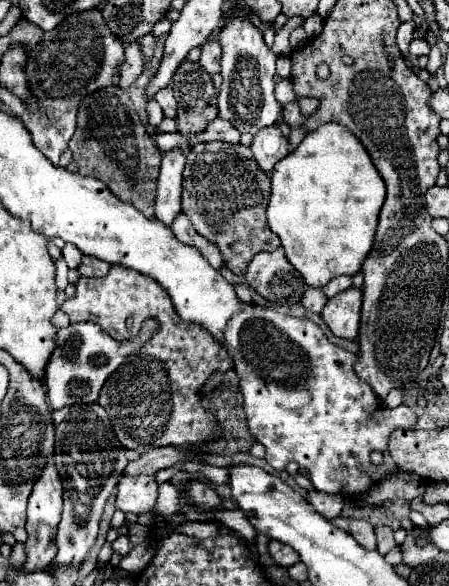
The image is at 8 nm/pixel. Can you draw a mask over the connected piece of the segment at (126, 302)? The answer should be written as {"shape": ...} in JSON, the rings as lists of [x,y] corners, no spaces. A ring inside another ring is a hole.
{"shape":[[[114,264],[114,266],[110,266],[110,272],[102,278],[80,278],[76,282],[76,296],[68,298],[60,306],[60,310],[68,314],[70,322],[94,322],[94,324],[102,326],[106,332],[110,332],[110,336],[116,340],[128,340],[130,336],[138,334],[142,320],[146,320],[148,316],[154,316],[156,320],[160,320],[158,334],[154,334],[140,348],[140,362],[124,362],[104,382],[102,390],[100,390],[98,404],[102,404],[106,408],[106,412],[110,412],[108,416],[110,416],[112,428],[124,448],[132,448],[138,454],[144,454],[152,448],[166,446],[166,444],[186,448],[186,444],[194,444],[194,440],[206,440],[206,436],[210,436],[210,432],[214,432],[214,424],[210,424],[210,416],[206,416],[206,410],[198,402],[198,388],[208,380],[208,376],[214,370],[232,368],[232,362],[228,360],[228,352],[210,334],[206,334],[204,328],[200,328],[196,324],[182,324],[182,320],[178,318],[178,314],[172,306],[168,292],[160,284],[156,284],[152,278],[148,278],[136,270]],[[128,318],[132,318],[130,330],[126,328]]]}

